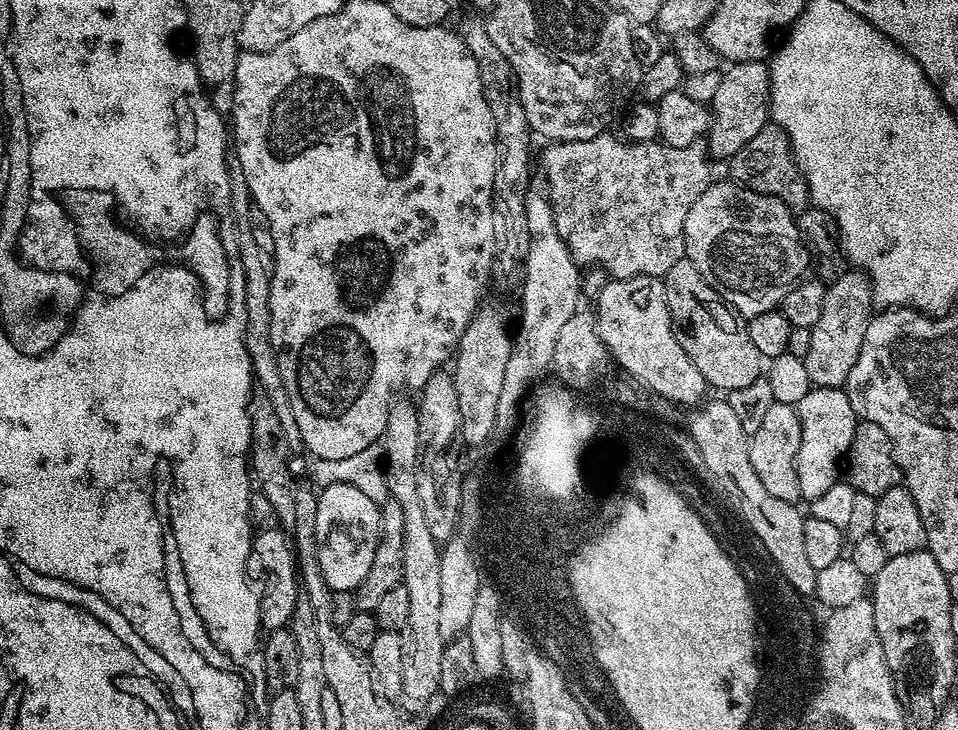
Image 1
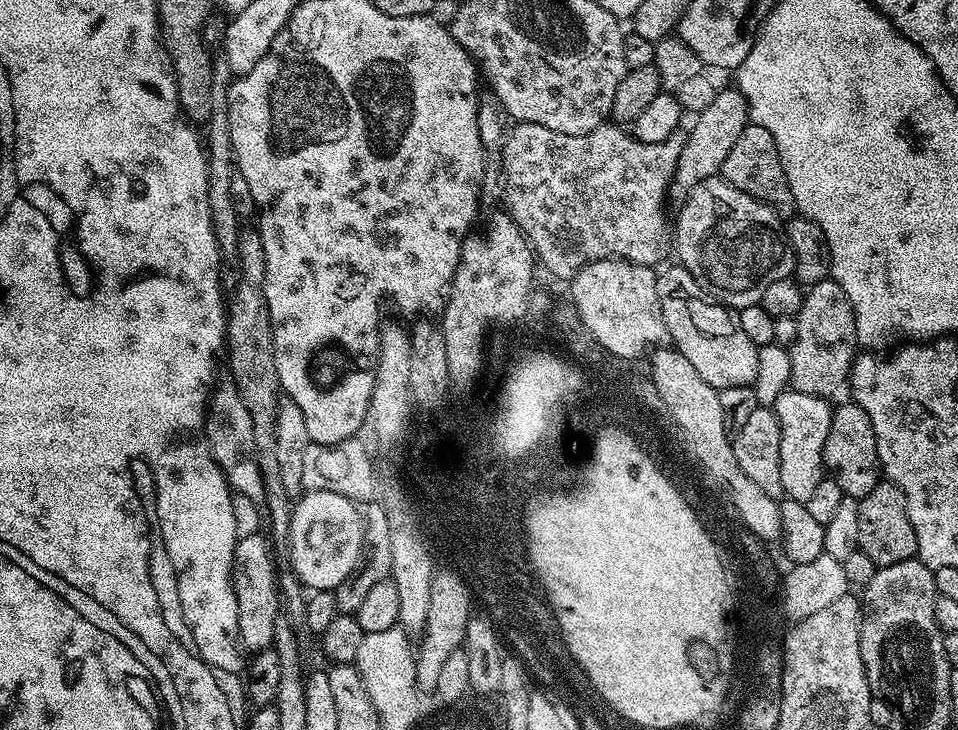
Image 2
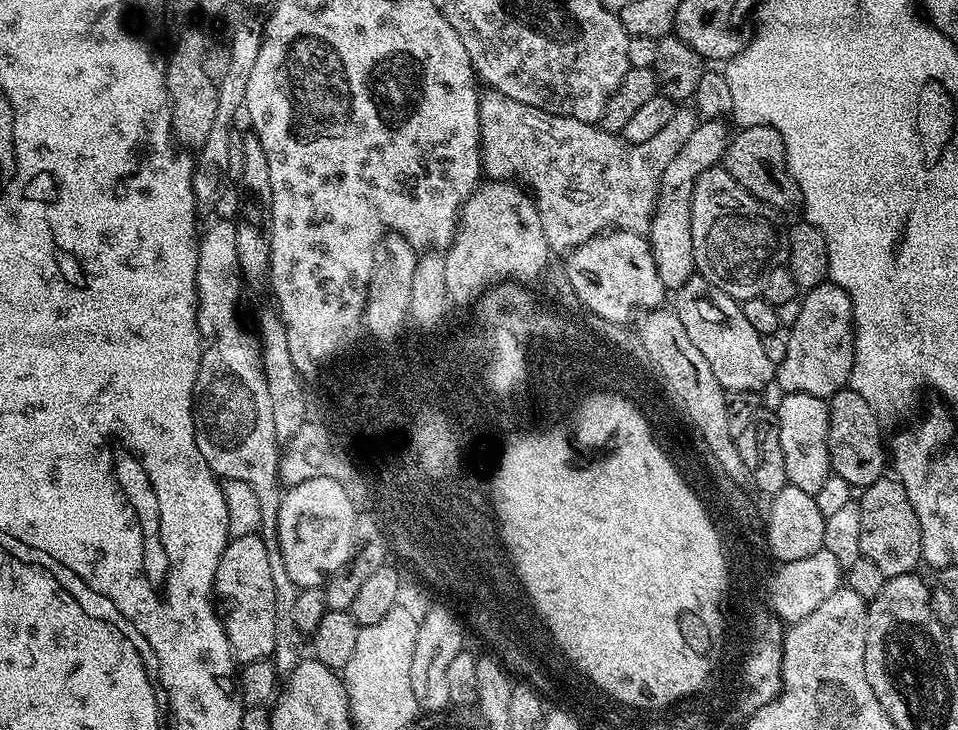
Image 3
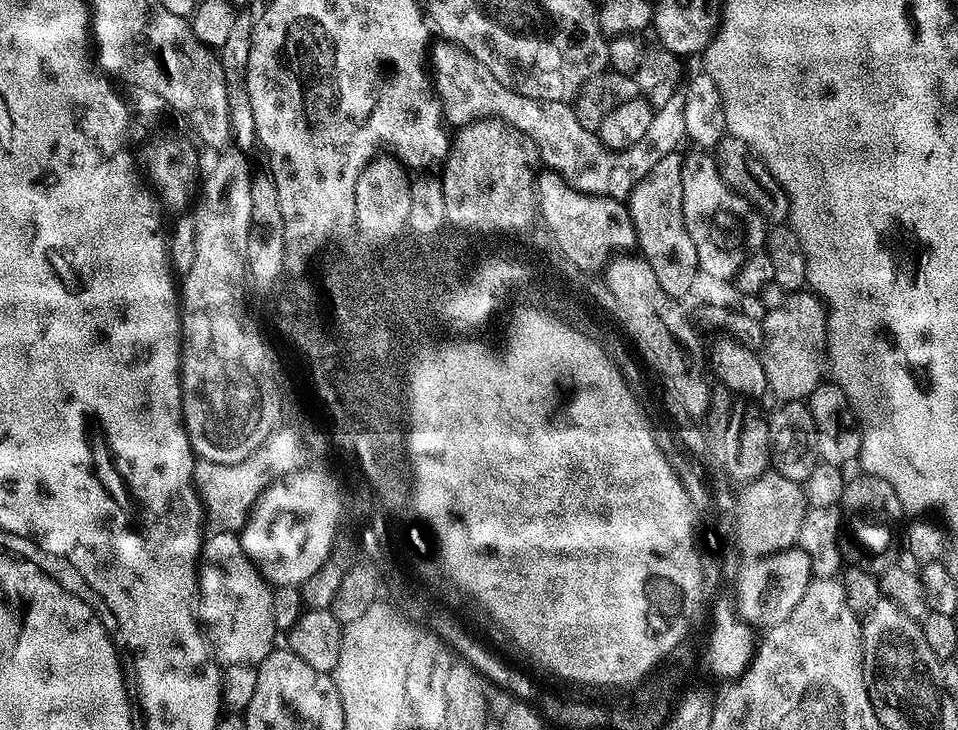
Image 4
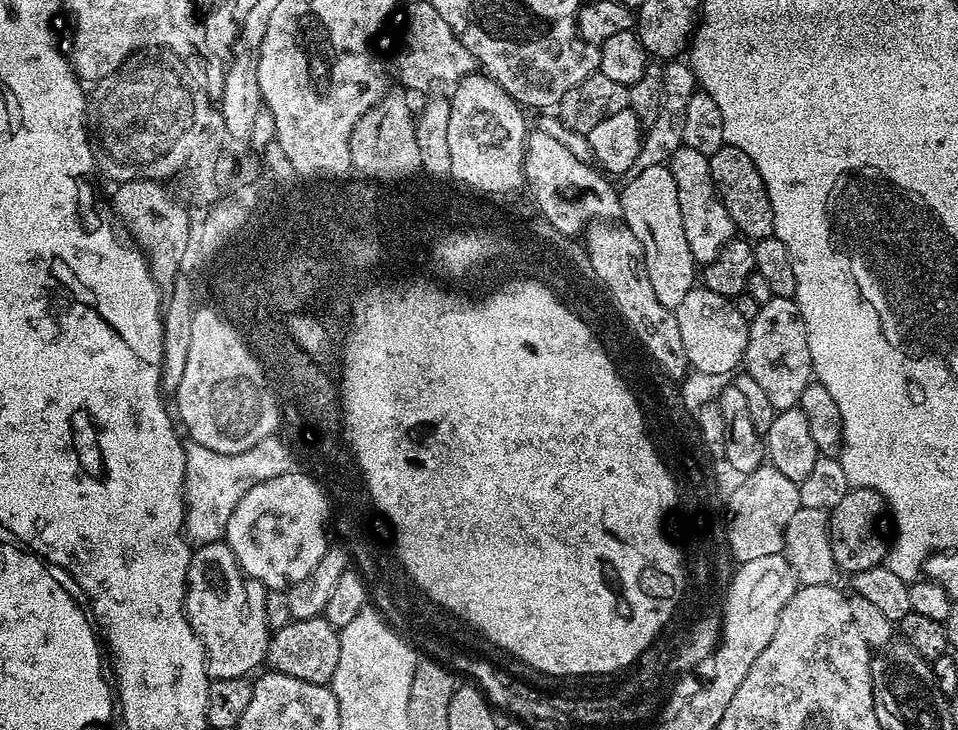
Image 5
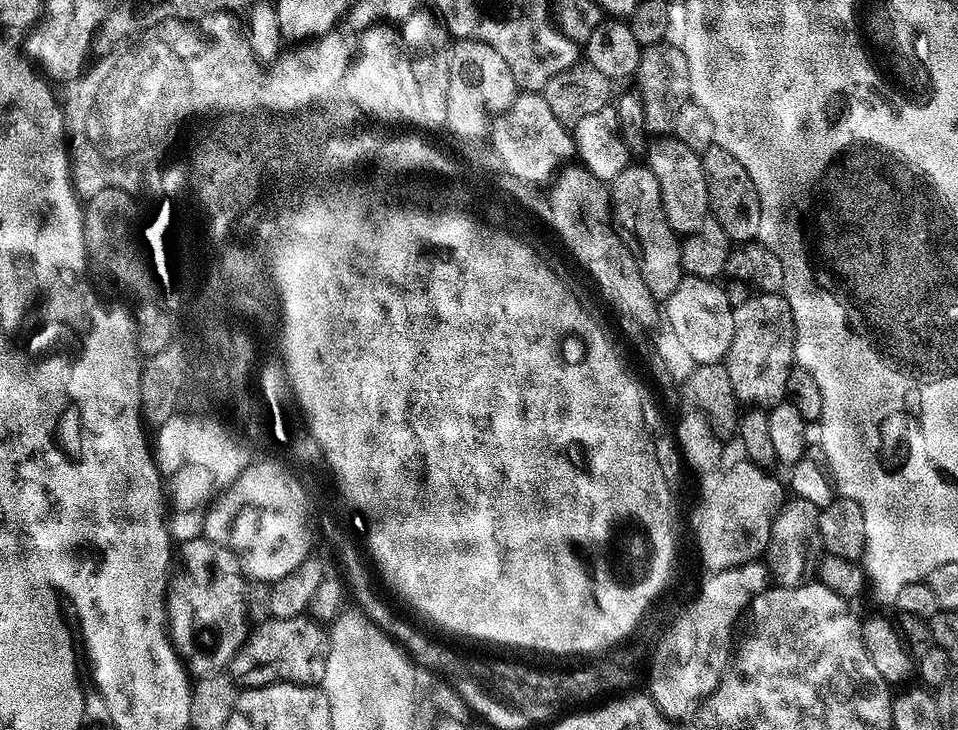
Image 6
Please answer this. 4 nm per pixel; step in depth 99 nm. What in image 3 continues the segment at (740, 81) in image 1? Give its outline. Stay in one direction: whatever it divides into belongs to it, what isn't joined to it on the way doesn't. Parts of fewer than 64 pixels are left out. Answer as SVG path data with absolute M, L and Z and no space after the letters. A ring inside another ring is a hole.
M720 118L701 119L696 125L694 134L690 134L690 138L686 138L682 150L678 150L678 154L674 154L674 158L670 158L670 162L662 174L660 187L656 190L652 223L648 225L646 235L648 243L652 245L652 257L656 263L658 278L665 289L678 290L683 284L686 284L689 280L693 279L694 273L696 272L694 251L691 245L692 191L696 185L696 179L703 171L713 165L719 165L721 161L723 161L724 151L728 149L729 139L730 131L728 132L727 126L720 121Z

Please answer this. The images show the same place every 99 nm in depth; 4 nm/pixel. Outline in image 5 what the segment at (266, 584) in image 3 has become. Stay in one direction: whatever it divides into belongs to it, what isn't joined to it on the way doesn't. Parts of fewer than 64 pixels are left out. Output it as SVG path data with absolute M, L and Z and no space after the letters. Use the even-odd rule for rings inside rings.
M204 542L193 551L184 594L184 613L188 616L190 626L204 643L204 659L208 661L208 674L212 680L247 677L257 671L255 668L259 664L265 663L270 635L266 618L267 597L268 592L262 590L261 585L251 578L246 579L244 567L240 565L238 558L232 553L227 543Z

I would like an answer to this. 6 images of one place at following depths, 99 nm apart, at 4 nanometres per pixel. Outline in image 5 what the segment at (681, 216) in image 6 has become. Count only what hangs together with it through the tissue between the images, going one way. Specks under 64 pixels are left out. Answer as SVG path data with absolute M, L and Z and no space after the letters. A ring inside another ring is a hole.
M681 147L671 153L667 161L668 168L674 174L674 182L678 185L678 207L682 210L682 230L686 230L686 243L690 246L690 254L694 254L697 265L712 264L727 244L734 239L728 235L728 221L731 220L726 206L712 185L712 175L708 165L708 157L693 148Z

